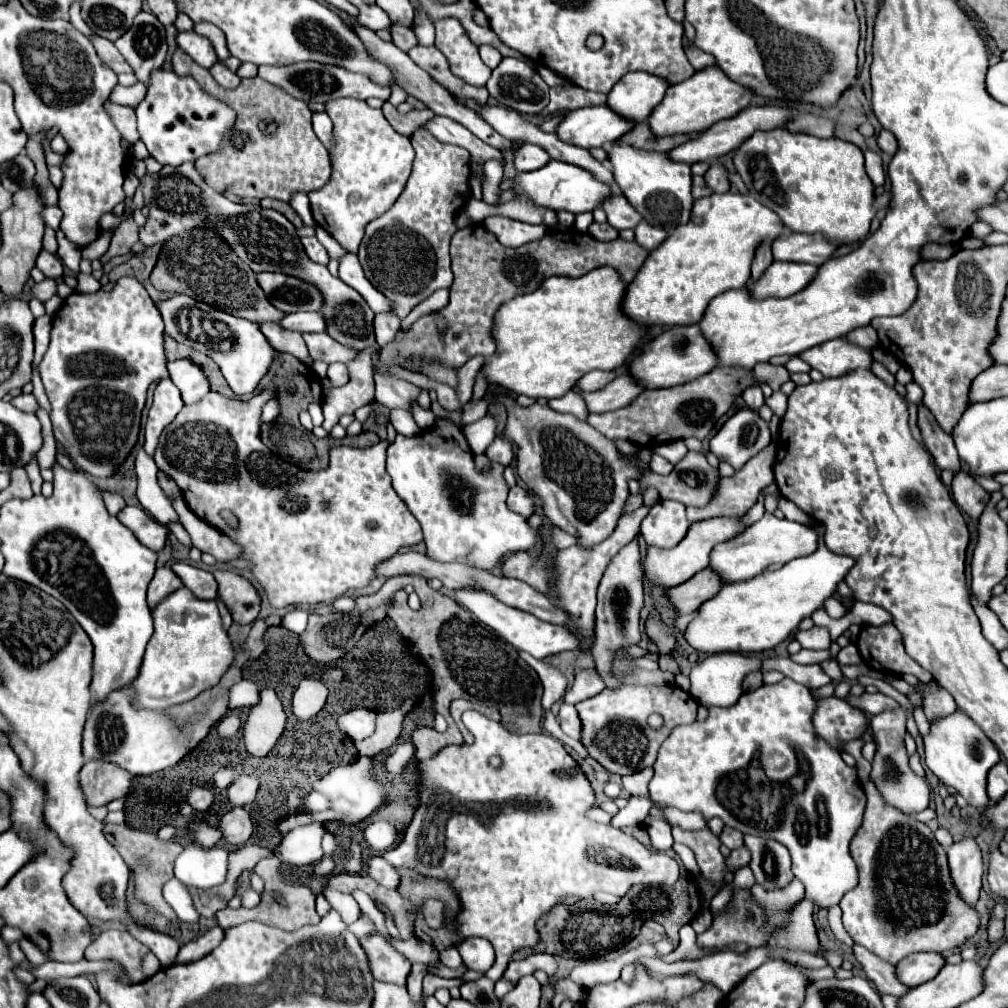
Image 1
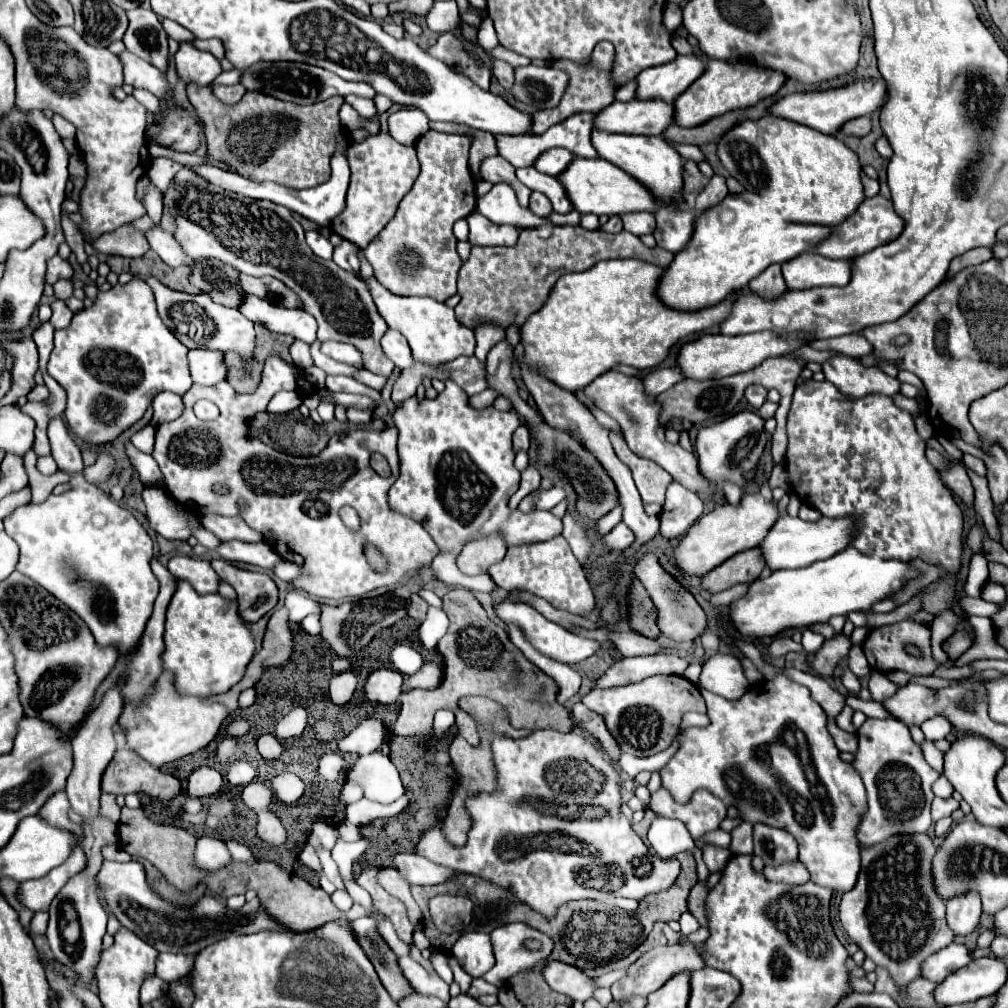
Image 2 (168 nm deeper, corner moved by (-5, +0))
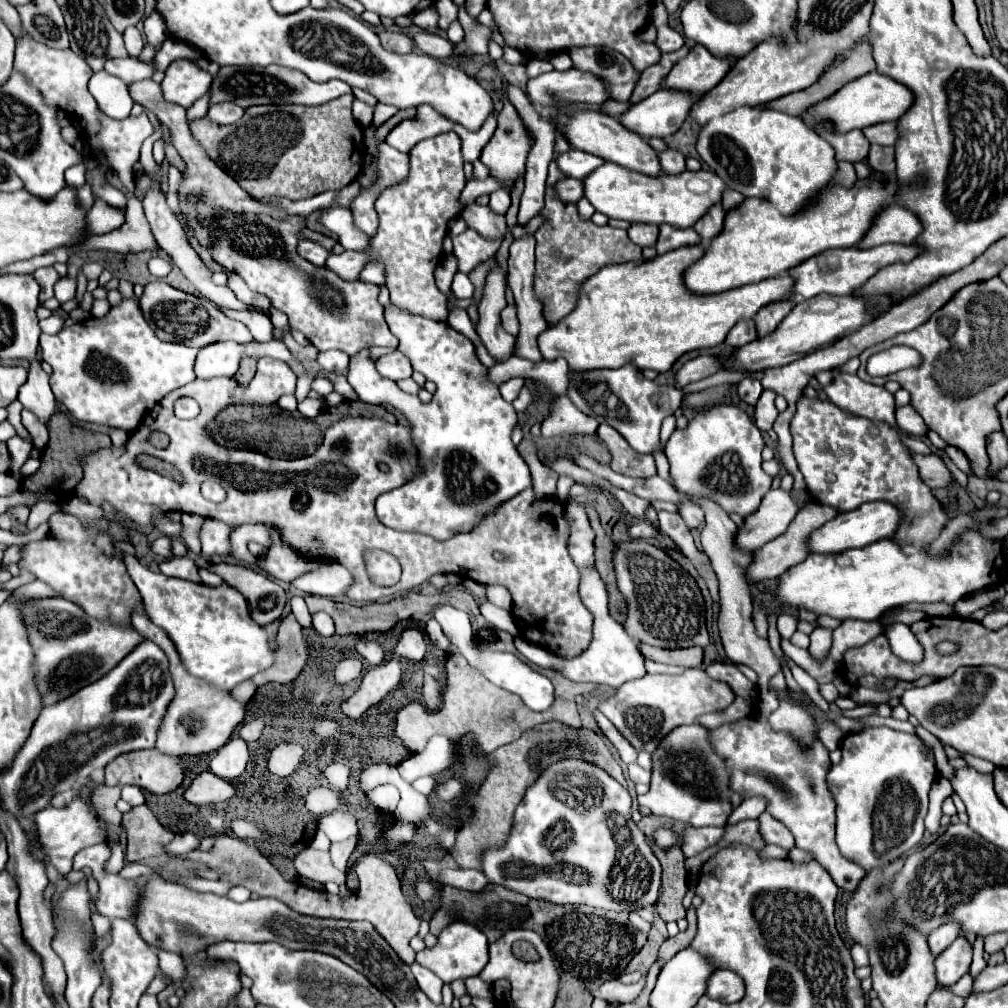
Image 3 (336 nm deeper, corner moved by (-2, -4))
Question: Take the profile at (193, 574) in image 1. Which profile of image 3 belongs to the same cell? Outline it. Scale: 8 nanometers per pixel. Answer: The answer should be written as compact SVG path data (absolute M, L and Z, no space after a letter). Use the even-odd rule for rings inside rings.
M172 556L164 562L158 564L160 572L166 576L174 576L174 578L184 578L184 580L192 580L192 582L200 582L198 576L198 568L194 564L192 558L188 556Z

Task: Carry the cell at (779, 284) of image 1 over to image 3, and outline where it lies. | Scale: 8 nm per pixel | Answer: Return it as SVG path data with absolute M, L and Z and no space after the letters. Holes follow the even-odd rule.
M882 244L882 246L874 246L874 248L842 248L838 250L826 250L818 256L808 258L806 262L798 264L796 268L790 270L790 276L796 278L796 286L794 292L802 298L812 298L818 294L834 294L834 296L850 296L854 294L858 288L862 288L868 278L872 278L878 268L896 264L896 262L910 262L914 260L918 254L922 252L920 246L916 244Z

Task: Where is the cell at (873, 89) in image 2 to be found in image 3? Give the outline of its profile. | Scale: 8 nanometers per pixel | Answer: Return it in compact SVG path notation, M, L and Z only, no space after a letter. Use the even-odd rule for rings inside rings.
M868 72L862 78L848 82L842 90L838 90L828 100L810 108L804 114L804 122L808 126L814 126L816 120L828 118L834 122L834 128L838 132L850 132L854 128L868 128L868 126L878 124L878 122L898 120L904 112L908 112L908 108L912 104L914 104L914 92L910 92L910 88L906 88L904 84L900 84L888 76L882 76L878 72Z

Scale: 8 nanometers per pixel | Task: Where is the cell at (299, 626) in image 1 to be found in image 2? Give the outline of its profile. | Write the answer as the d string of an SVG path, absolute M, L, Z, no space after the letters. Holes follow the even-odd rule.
M309 614L307 618L303 618L301 628L303 628L307 634L319 634L319 630L321 630L321 626L319 626L319 616L317 616L317 614Z

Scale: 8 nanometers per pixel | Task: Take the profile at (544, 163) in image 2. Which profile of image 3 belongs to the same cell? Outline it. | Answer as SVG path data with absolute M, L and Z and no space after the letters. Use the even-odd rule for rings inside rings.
M574 148L560 154L560 158L558 158L560 170L570 178L584 178L590 172L594 172L596 168L600 168L602 164L606 164L606 160L602 160L594 154L582 152L582 150L574 150Z

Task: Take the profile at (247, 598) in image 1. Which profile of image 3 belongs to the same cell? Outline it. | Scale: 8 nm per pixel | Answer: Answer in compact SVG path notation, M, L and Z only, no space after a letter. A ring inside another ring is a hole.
M196 558L194 562L198 568L208 568L224 582L238 588L238 592L248 602L252 618L260 626L266 626L282 616L286 606L286 592L264 574L240 564L210 564L202 558Z

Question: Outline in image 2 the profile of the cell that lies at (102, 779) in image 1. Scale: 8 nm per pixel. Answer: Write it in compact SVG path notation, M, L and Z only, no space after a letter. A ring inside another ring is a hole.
M123 748L115 752L113 760L105 768L101 790L105 794L123 796L143 792L159 800L171 800L179 794L181 784L177 778L161 774L157 768L151 768L145 760L141 760L135 752Z

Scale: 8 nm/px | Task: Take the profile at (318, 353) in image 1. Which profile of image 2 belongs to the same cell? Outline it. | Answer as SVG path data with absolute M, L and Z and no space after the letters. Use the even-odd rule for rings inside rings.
M327 340L321 344L321 352L337 362L345 362L345 364L351 364L351 366L363 366L363 356L361 352L351 346L351 344L343 344L343 342L333 342L333 340Z

